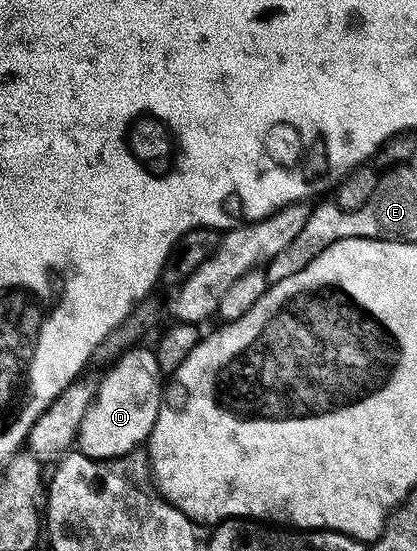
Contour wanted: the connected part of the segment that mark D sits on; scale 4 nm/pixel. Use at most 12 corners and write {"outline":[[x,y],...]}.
{"outline":[[154,350],[123,353],[76,439],[118,458],[150,437],[164,375]]}

